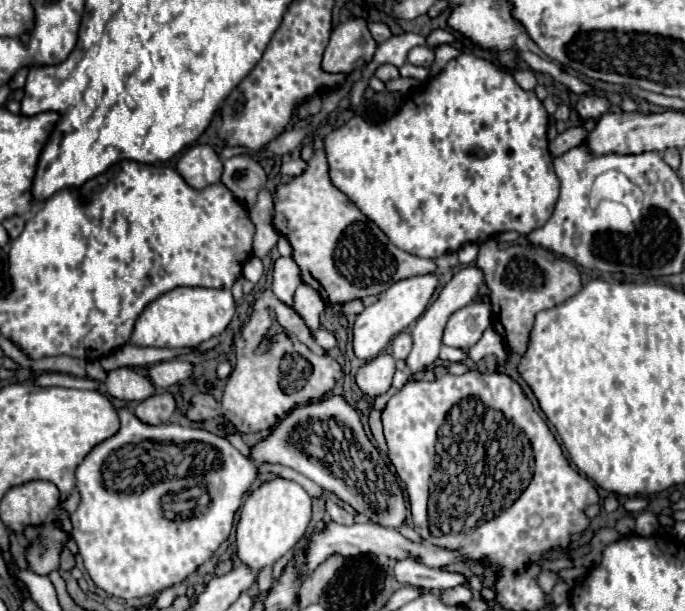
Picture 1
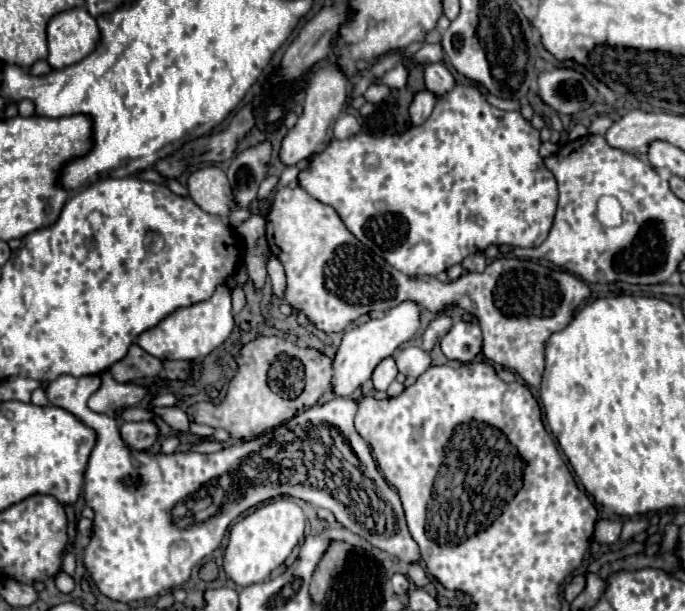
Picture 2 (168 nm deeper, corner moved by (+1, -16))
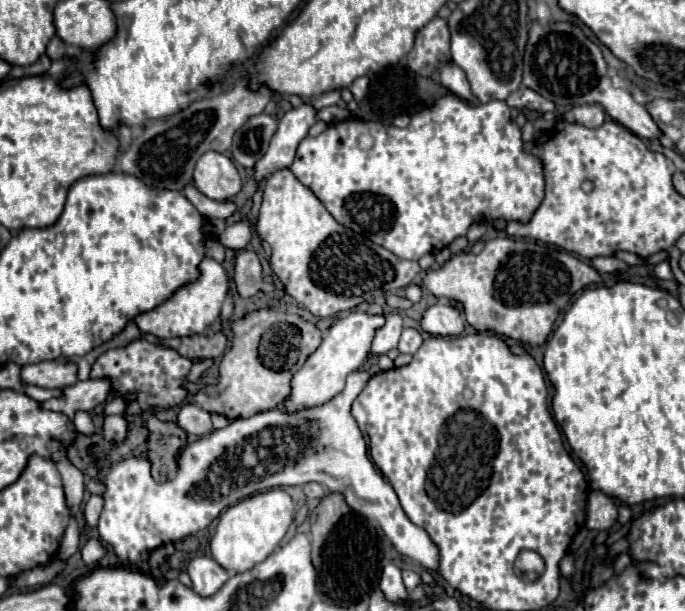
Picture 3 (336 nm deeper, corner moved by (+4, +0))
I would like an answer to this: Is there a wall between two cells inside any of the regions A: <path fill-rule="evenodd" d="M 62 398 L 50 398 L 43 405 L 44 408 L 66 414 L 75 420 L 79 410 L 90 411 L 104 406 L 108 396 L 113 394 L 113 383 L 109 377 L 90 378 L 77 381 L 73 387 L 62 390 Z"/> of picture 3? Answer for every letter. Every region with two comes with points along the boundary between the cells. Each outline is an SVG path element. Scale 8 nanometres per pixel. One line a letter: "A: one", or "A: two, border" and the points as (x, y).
A: one

